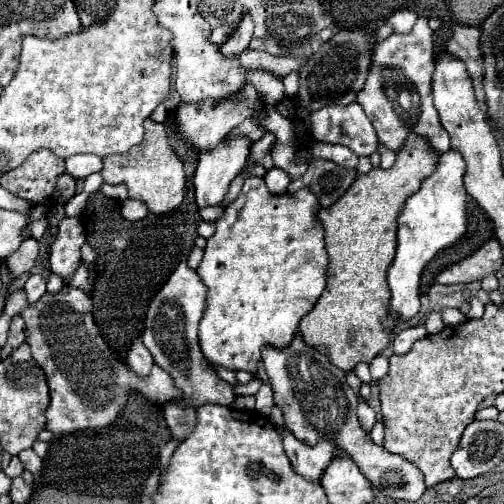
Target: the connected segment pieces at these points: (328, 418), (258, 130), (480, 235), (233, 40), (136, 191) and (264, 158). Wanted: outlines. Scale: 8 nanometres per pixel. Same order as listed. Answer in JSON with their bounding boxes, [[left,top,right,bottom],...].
[[262,333,426,501],[226,119,266,143],[440,201,494,265],[220,13,254,55],[100,119,186,215],[248,135,274,169]]

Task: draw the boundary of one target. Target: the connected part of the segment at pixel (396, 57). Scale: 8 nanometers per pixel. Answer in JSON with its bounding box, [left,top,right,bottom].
[356,17,450,153]

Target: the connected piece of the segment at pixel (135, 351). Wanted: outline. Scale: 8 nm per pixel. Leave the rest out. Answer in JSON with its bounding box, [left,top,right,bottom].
[128,339,154,375]

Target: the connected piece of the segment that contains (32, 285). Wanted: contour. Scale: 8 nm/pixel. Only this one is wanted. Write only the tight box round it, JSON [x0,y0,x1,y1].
[24,273,46,303]

